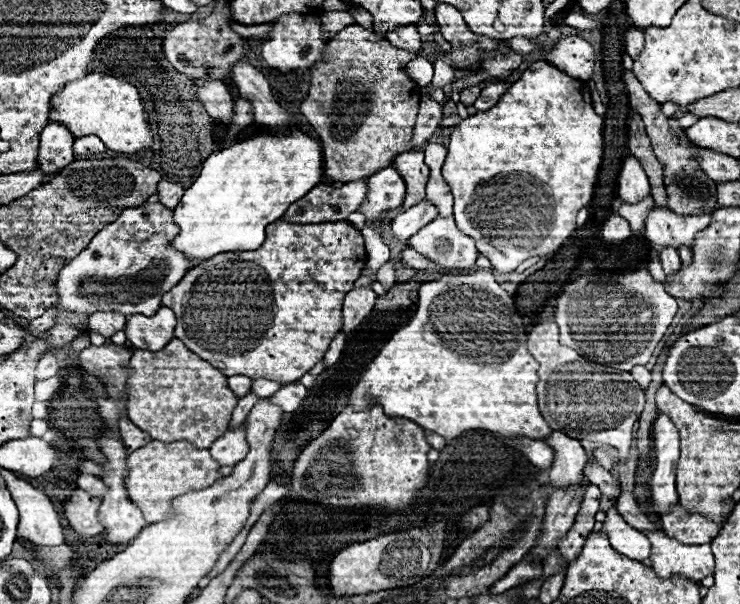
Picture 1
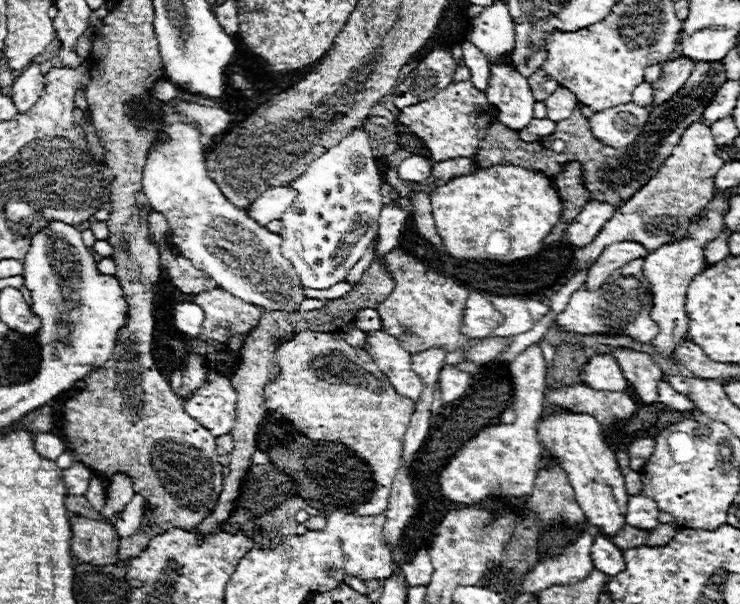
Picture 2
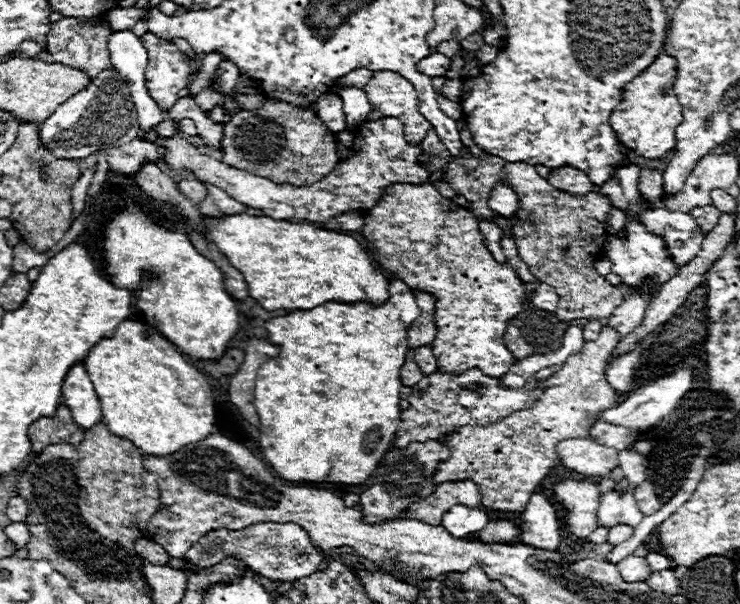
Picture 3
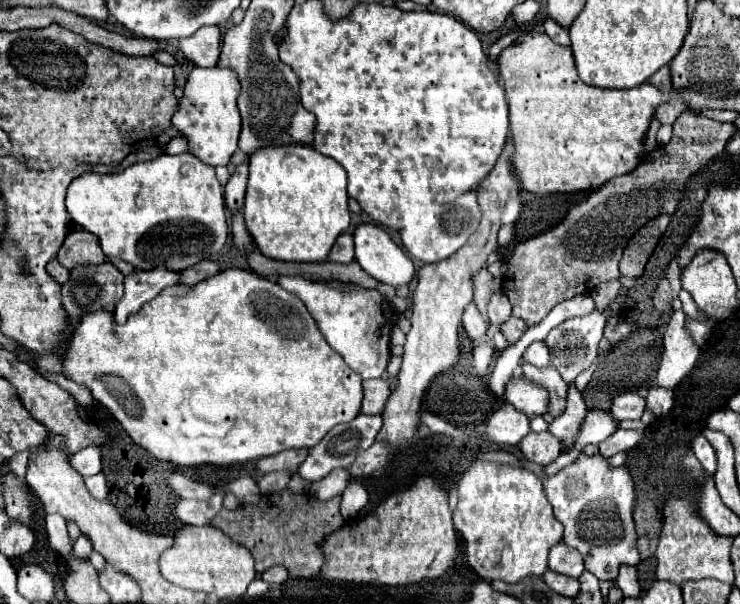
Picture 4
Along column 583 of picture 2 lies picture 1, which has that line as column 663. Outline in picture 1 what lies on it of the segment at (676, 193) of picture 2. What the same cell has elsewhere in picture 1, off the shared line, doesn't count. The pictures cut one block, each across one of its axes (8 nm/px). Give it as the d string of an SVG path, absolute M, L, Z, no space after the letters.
M662 248L662 250L660 250L660 262L662 262L664 272L666 272L668 276L676 274L676 272L680 270L680 266L682 266L676 248Z

